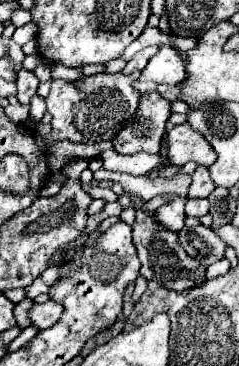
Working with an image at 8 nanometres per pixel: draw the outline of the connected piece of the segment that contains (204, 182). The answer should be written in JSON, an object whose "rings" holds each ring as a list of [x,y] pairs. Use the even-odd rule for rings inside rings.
{"rings":[[[198,167],[196,175],[192,175],[192,183],[188,187],[188,199],[208,197],[214,191],[214,181],[210,179],[210,171],[206,167]]]}

